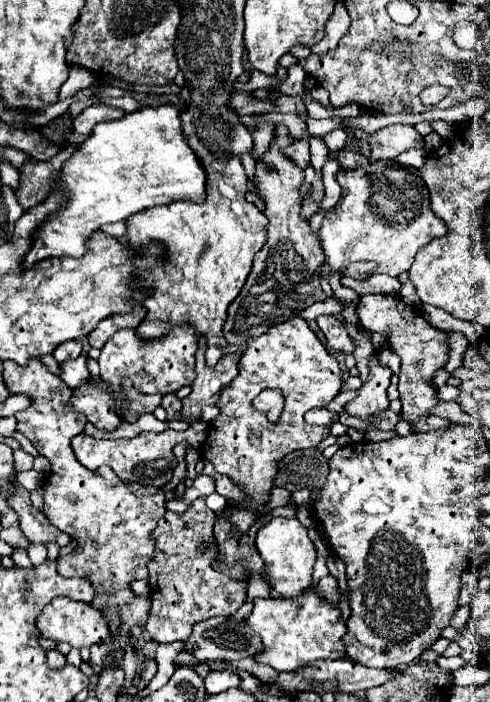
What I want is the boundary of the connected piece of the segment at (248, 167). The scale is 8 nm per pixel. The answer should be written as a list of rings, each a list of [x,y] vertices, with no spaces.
[[[245,152],[240,156],[242,166],[246,172],[249,181],[254,180],[254,174],[256,170],[256,161],[253,158],[251,152]]]

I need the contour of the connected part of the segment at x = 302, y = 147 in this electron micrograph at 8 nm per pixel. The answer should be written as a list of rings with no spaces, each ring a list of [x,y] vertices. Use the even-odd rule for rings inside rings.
[[[308,138],[298,140],[296,144],[284,148],[284,154],[288,154],[288,158],[292,158],[300,168],[306,168],[310,162],[310,154],[308,154]]]

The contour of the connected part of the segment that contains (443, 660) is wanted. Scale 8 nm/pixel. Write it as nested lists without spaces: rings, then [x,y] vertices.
[[[438,656],[436,664],[438,664],[440,668],[444,668],[444,670],[448,670],[448,672],[454,672],[454,670],[458,670],[458,668],[460,668],[460,666],[464,664],[464,658],[462,658],[462,656],[456,656],[456,658],[446,658],[446,656]]]

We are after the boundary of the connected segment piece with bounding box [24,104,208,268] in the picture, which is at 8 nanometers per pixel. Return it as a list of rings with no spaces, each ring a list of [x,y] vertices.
[[[174,104],[158,108],[140,108],[118,120],[94,126],[88,140],[72,154],[62,168],[60,190],[68,194],[68,206],[48,220],[34,234],[34,246],[24,258],[24,268],[52,256],[84,256],[90,236],[102,226],[126,220],[140,210],[170,204],[176,200],[204,202],[208,176],[206,170],[188,148],[182,134],[182,110]]]

